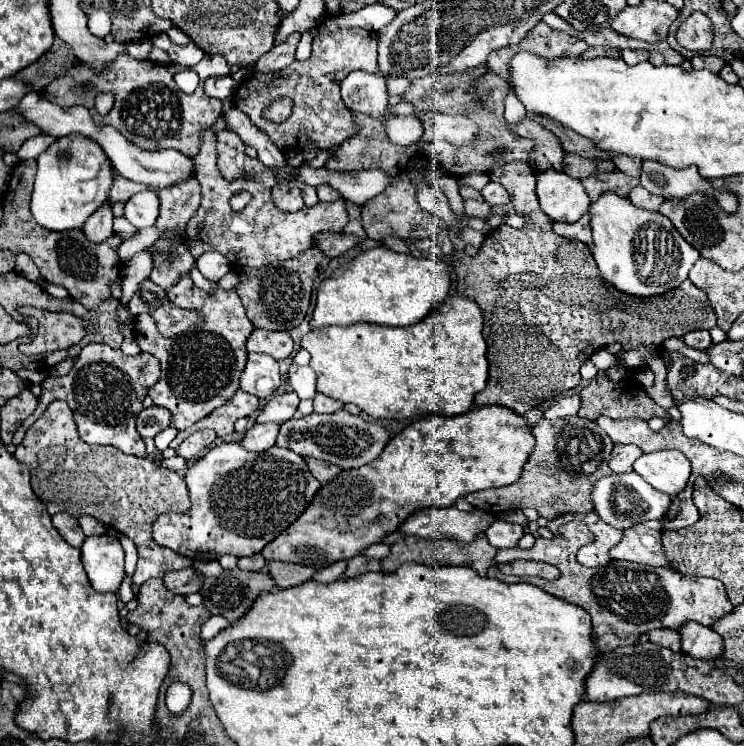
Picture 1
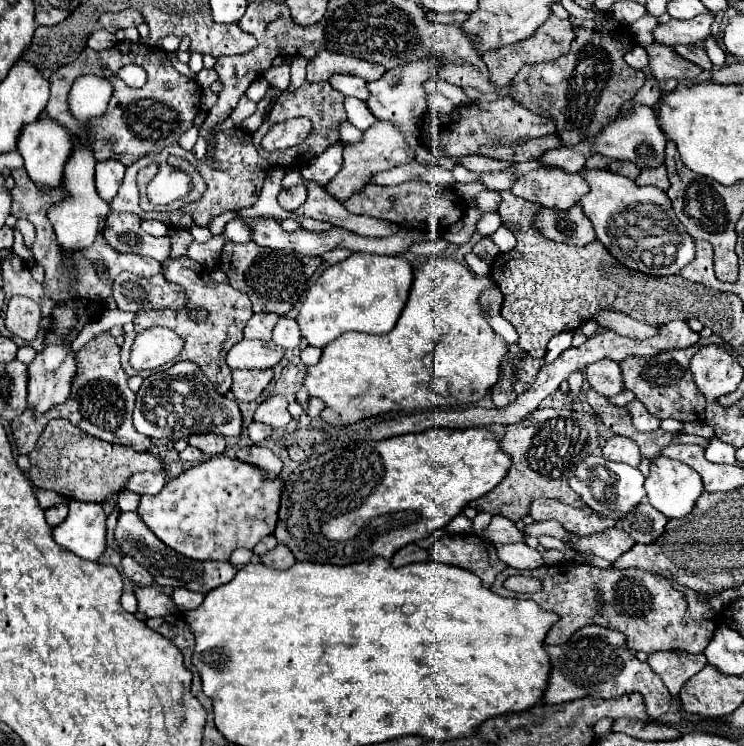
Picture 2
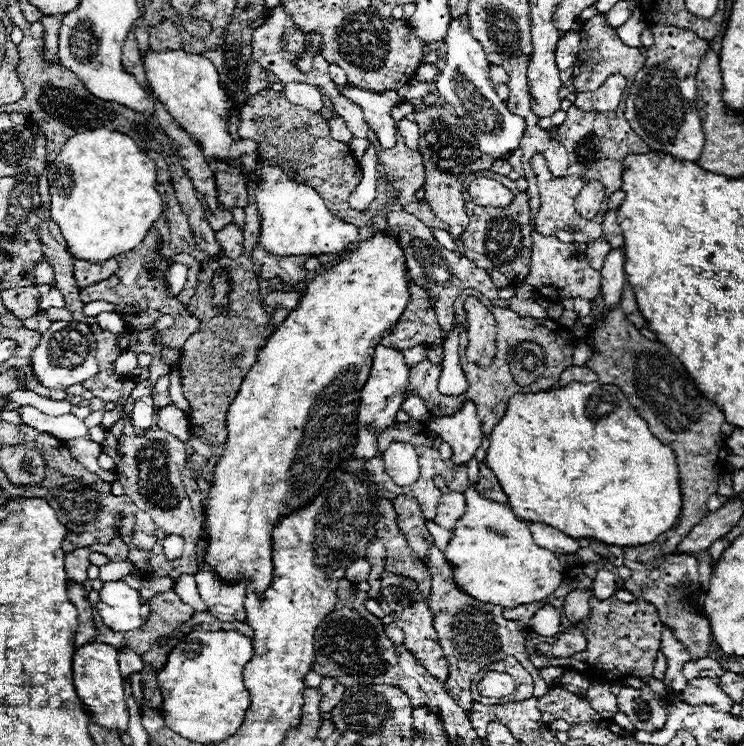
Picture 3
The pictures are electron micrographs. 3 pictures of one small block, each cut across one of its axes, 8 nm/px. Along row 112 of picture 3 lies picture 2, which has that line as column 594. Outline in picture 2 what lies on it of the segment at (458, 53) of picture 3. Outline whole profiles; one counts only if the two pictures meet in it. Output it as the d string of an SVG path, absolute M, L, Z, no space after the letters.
M590 456L590 458L586 458L576 468L576 472L574 472L572 480L570 480L570 488L576 494L580 494L582 500L586 502L586 506L592 508L596 514L600 514L602 518L614 518L614 520L622 520L646 496L644 476L640 474L638 468L606 460L602 456Z

